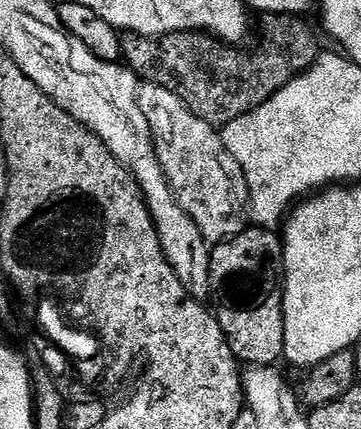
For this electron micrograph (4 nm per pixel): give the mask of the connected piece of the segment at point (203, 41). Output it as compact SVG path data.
M276 16L273 21L268 37L253 52L243 52L243 47L225 44L224 41L209 36L207 32L171 32L165 36L139 36L126 32L120 38L122 60L141 81L166 86L174 94L178 94L178 98L182 98L184 105L198 118L213 126L223 126L262 106L262 102L282 90L282 86L286 86L295 76L301 76L322 51L322 45L316 41L307 19Z

